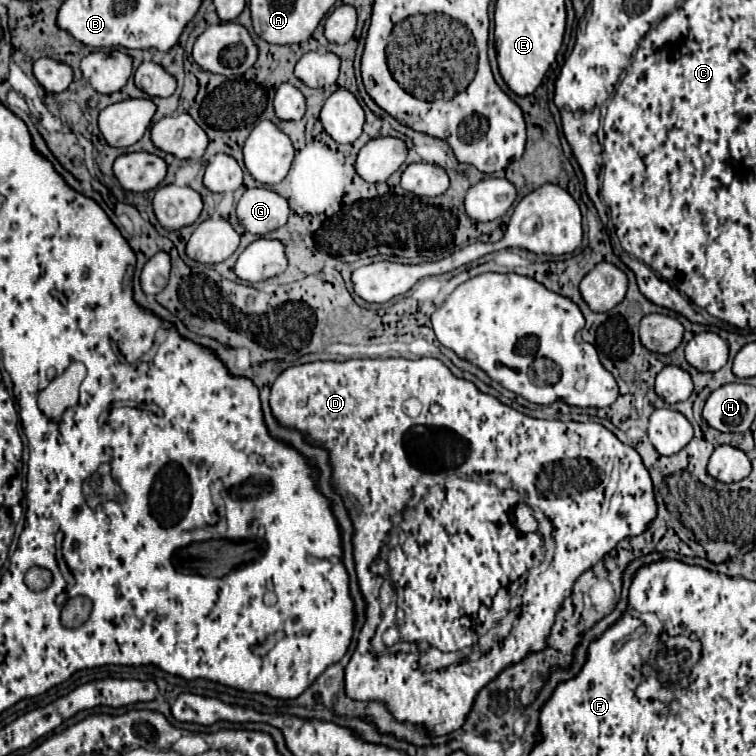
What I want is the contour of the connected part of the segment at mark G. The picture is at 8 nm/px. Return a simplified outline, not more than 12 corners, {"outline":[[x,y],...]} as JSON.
{"outline":[[267,187],[237,203],[239,223],[259,237],[285,225],[289,203]]}

